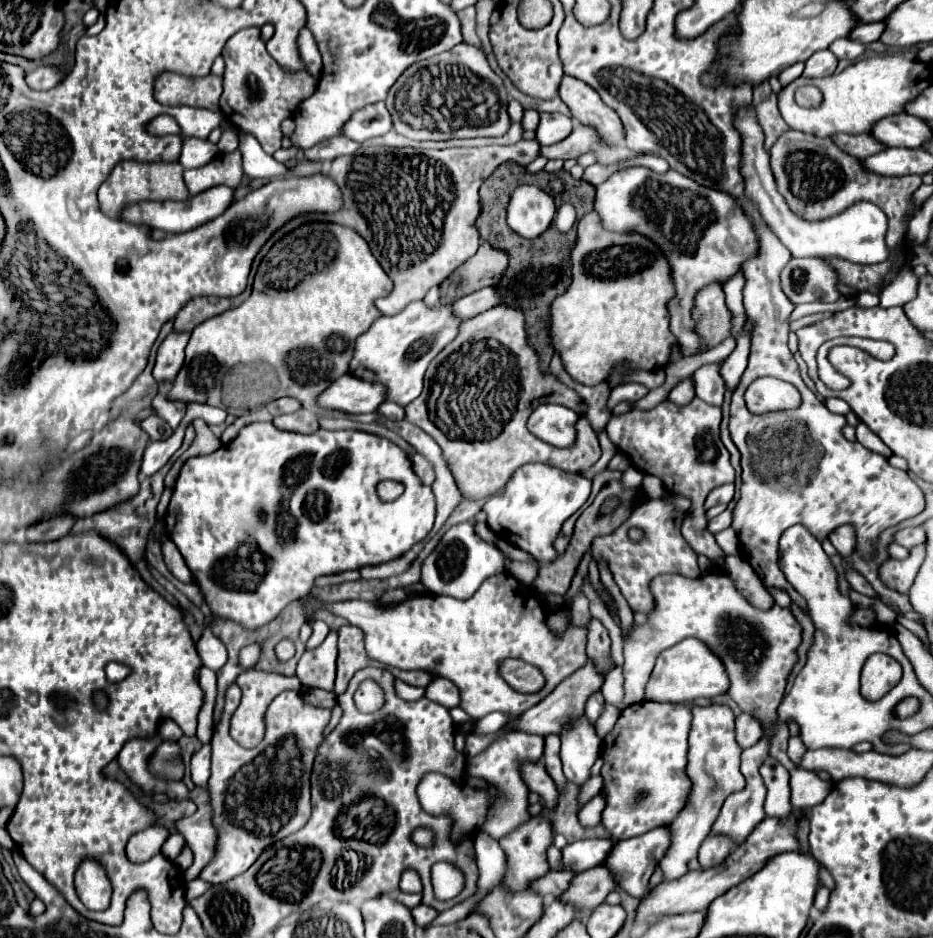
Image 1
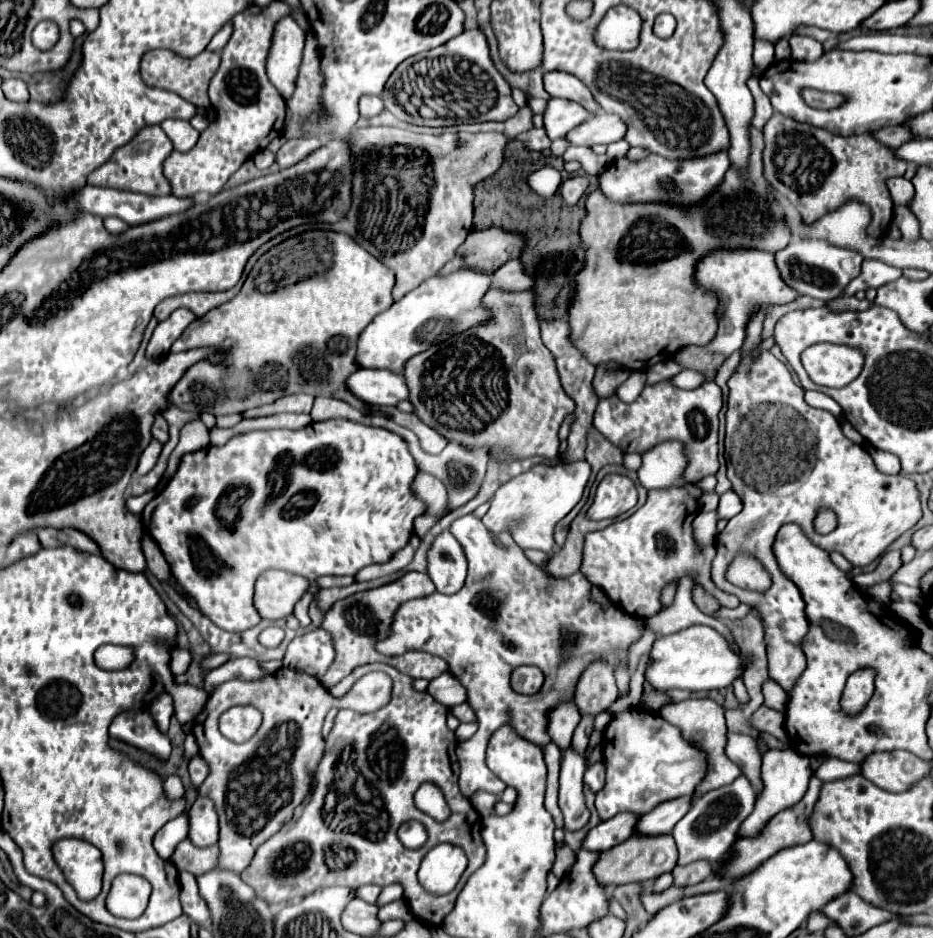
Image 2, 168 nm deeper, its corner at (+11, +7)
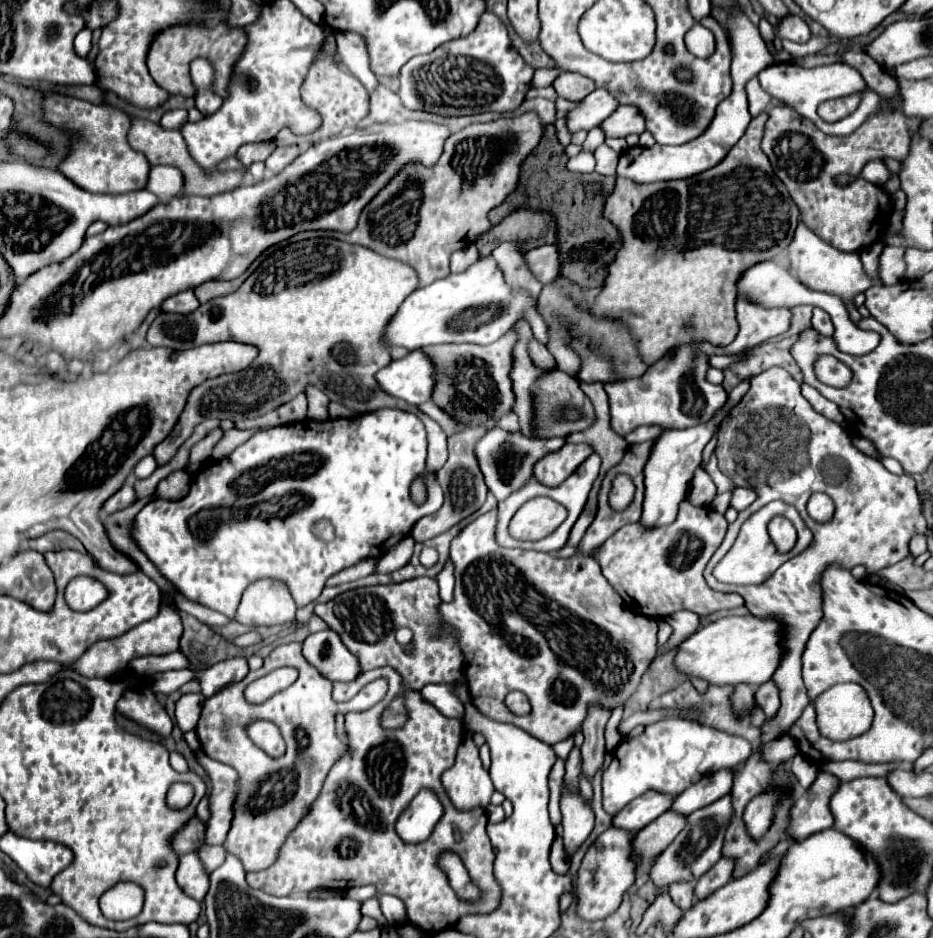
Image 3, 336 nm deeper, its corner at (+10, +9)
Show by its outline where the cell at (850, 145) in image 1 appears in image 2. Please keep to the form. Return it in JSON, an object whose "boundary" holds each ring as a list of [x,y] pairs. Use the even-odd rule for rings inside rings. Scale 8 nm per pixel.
{"boundary":[[[895,125],[895,127],[885,127],[885,129],[879,129],[877,133],[871,133],[881,145],[885,145],[885,147],[891,147],[891,149],[895,149],[895,147],[899,147],[899,145],[903,145],[907,139],[911,139],[913,135],[903,127],[903,125]]]}

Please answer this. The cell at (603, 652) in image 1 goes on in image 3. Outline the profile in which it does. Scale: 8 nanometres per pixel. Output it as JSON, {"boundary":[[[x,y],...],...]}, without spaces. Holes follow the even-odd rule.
{"boundary":[[[592,705],[588,709],[588,717],[582,725],[582,733],[584,733],[584,745],[580,747],[582,751],[582,775],[592,781],[592,777],[596,775],[596,771],[600,771],[602,763],[604,763],[604,725],[610,717],[610,711],[606,707],[598,707]]]}

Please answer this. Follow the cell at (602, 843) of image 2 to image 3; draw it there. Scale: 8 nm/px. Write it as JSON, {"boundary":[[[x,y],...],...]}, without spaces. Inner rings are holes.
{"boundary":[[[648,791],[646,795],[628,803],[614,817],[614,827],[622,827],[636,833],[648,823],[652,823],[656,817],[660,817],[666,809],[670,809],[672,801],[674,801],[672,795],[658,795],[658,791]]]}

